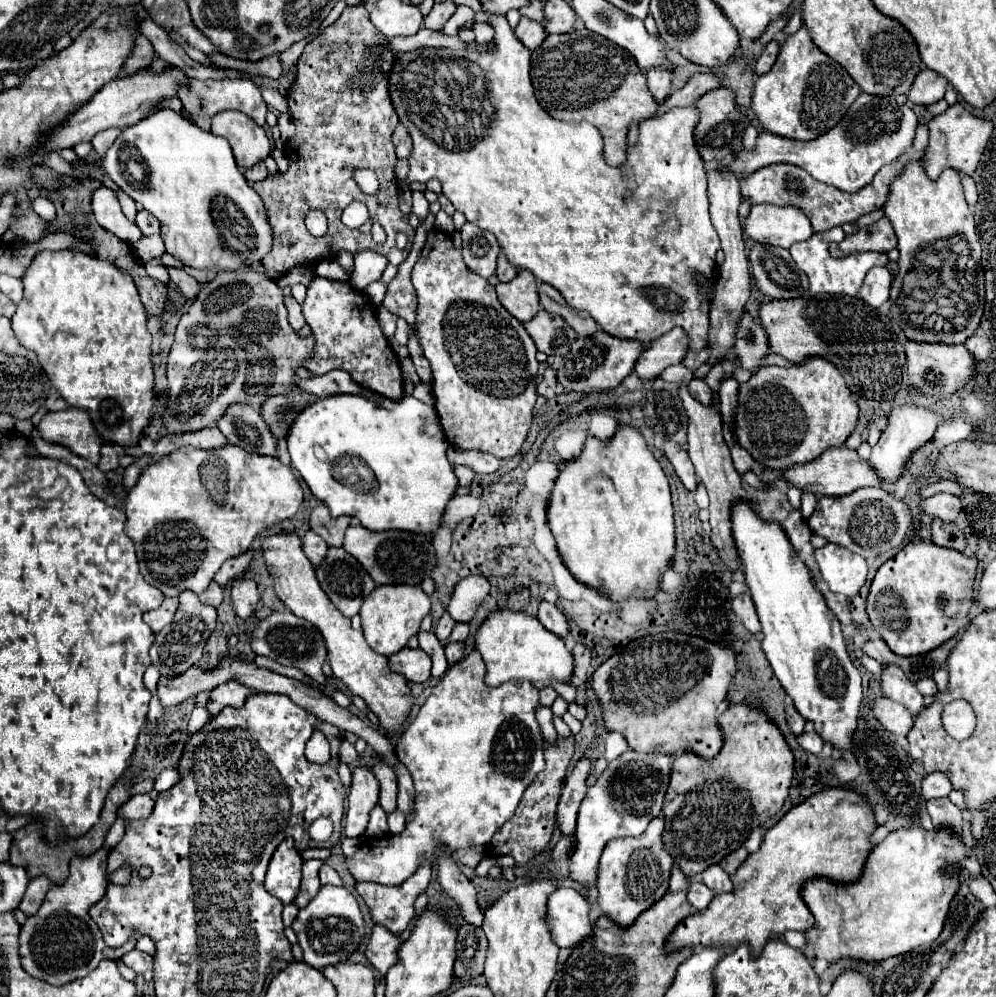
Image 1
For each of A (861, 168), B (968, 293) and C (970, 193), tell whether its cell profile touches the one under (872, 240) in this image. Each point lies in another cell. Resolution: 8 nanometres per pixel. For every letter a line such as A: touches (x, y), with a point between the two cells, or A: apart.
A: apart
B: touches (892, 229)
C: apart

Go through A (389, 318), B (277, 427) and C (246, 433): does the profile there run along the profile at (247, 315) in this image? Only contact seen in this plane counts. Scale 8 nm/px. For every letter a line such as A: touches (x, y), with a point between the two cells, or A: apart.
A: apart
B: touches (275, 395)
C: touches (232, 404)

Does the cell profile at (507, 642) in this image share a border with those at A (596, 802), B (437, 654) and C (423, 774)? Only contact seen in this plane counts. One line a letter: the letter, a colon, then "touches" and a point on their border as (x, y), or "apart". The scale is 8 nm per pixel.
A: apart
B: apart
C: touches (485, 673)

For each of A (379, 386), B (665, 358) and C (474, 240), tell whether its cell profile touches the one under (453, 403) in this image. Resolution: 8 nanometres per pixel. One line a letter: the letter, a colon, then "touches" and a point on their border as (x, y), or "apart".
A: apart
B: apart
C: touches (470, 268)

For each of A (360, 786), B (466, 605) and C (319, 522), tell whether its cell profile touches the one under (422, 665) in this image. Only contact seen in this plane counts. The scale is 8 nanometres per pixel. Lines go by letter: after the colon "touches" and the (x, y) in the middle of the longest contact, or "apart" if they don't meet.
A: apart
B: apart
C: apart

